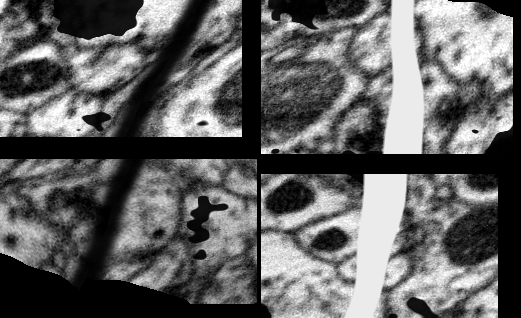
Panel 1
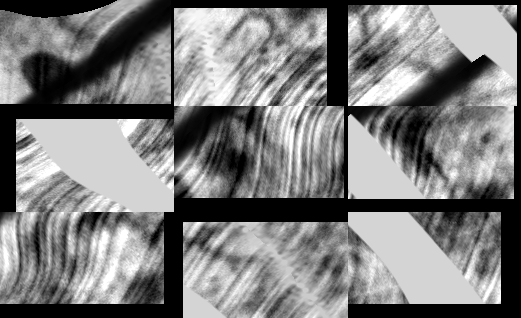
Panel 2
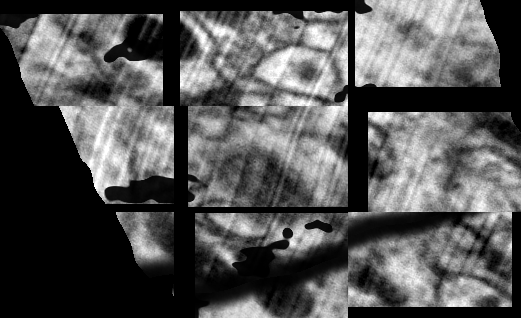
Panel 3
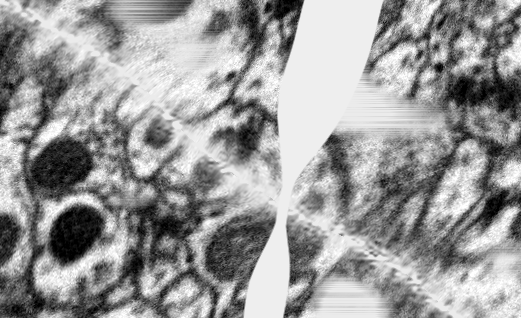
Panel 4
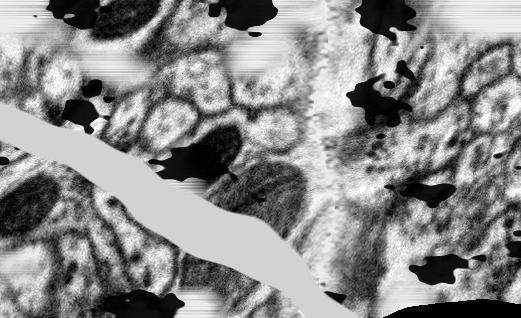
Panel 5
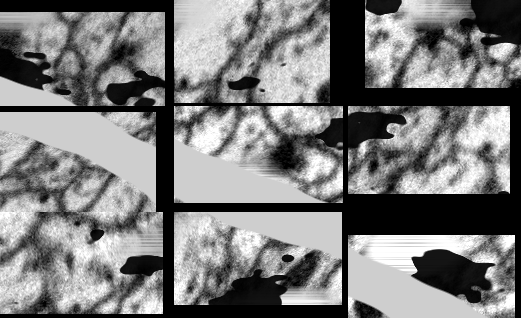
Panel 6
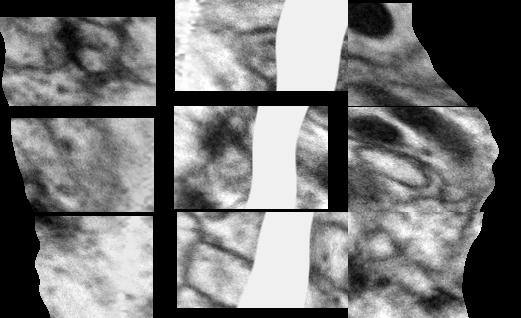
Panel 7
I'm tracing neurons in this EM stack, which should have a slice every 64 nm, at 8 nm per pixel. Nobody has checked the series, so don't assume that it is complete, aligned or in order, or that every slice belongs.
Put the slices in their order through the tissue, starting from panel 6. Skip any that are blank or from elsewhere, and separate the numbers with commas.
6, 2, 7, 3, 4, 1, 5

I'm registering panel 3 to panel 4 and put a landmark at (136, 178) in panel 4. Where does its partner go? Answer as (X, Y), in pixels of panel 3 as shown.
(252, 71)

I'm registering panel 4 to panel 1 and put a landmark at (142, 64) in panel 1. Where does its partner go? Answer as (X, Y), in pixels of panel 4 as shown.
(456, 247)

